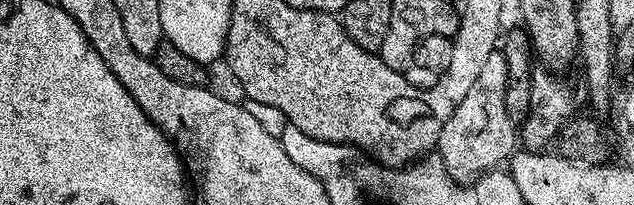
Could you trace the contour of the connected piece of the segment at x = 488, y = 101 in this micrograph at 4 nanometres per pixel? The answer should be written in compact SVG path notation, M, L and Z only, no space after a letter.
M502 51L489 54L489 62L481 70L477 82L469 89L469 94L461 98L457 110L439 135L437 155L442 158L445 170L457 182L474 182L485 172L500 167L517 148L517 125L509 118L505 110L505 86L507 71Z

